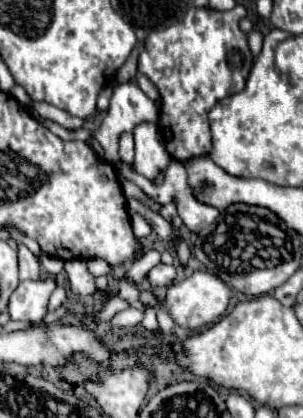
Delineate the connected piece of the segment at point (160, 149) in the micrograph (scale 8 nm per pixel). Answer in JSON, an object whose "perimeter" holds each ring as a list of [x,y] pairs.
{"perimeter":[[[141,123],[133,131],[135,137],[135,171],[149,181],[155,181],[159,173],[171,163],[169,153],[159,141],[155,123]]]}

